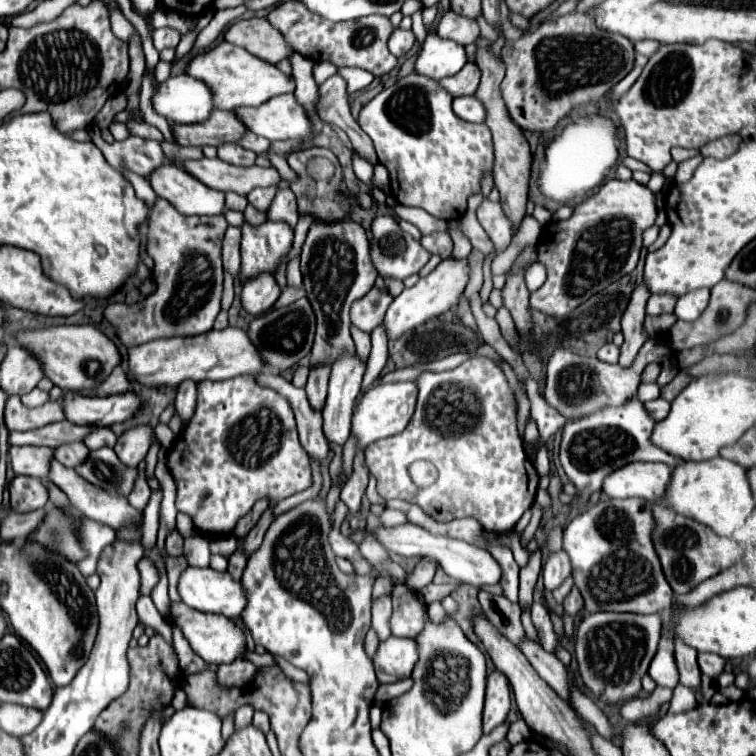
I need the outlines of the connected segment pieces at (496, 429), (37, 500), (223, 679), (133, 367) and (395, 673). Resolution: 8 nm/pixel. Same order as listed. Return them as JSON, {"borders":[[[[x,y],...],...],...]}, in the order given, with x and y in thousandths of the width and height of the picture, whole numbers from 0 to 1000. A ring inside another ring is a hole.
{"borders":[[[[624,472],[598,491],[561,491],[548,501],[548,509],[553,512],[553,533],[540,565],[529,575],[497,583],[481,599],[484,618],[500,636],[500,655],[509,661],[530,660],[548,665],[577,689],[630,684],[643,702],[677,700],[709,660],[712,626],[696,604],[693,586],[683,565],[683,546],[677,541],[677,515],[664,488],[648,472]],[[553,607],[563,607],[577,615],[579,634],[571,644],[558,647],[545,639],[540,618]]],[[[19,631],[13,639],[13,665],[21,679],[37,679],[63,665],[63,644],[48,631]]],[[[315,872],[307,874],[302,880],[291,880],[286,888],[286,903],[294,906],[294,911],[299,909],[320,909],[336,901],[341,890],[341,882],[336,877],[331,877],[328,872]]],[[[299,433],[294,438],[275,438],[259,446],[225,446],[206,448],[172,462],[172,493],[177,504],[190,512],[235,512],[241,504],[288,504],[323,493],[344,493],[349,488],[347,475],[336,456],[331,454],[325,438],[312,433]]],[[[513,843],[508,851],[500,853],[500,861],[495,866],[495,885],[503,903],[524,903],[542,896],[550,877],[550,845],[537,843]]]]}

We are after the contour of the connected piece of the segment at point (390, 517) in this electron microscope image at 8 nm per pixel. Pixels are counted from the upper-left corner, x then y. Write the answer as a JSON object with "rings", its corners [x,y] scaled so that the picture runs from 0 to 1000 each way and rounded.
{"rings":[[[511,673],[511,676],[503,681],[503,687],[505,687],[505,692],[508,692],[508,694],[513,694],[513,697],[532,694],[532,692],[537,692],[537,689],[540,689],[540,687],[537,687],[537,681],[534,681],[532,676],[519,676],[519,673]]]}

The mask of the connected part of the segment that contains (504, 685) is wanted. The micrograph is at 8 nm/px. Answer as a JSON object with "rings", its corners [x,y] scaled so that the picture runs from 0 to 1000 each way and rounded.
{"rings":[[[653,888],[643,901],[643,930],[640,930],[640,972],[659,962],[675,940],[675,906],[669,893]]]}

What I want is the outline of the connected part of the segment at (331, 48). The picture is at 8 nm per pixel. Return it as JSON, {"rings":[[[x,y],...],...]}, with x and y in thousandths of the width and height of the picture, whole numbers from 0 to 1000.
{"rings":[[[376,1],[365,12],[357,15],[354,28],[376,46],[376,52],[402,75],[413,81],[437,81],[447,89],[476,89],[495,99],[516,97],[526,78],[513,67],[511,54],[519,44],[519,30],[513,22],[505,20],[487,20],[474,28],[455,28],[439,30],[415,17],[407,17],[397,1]]]}

